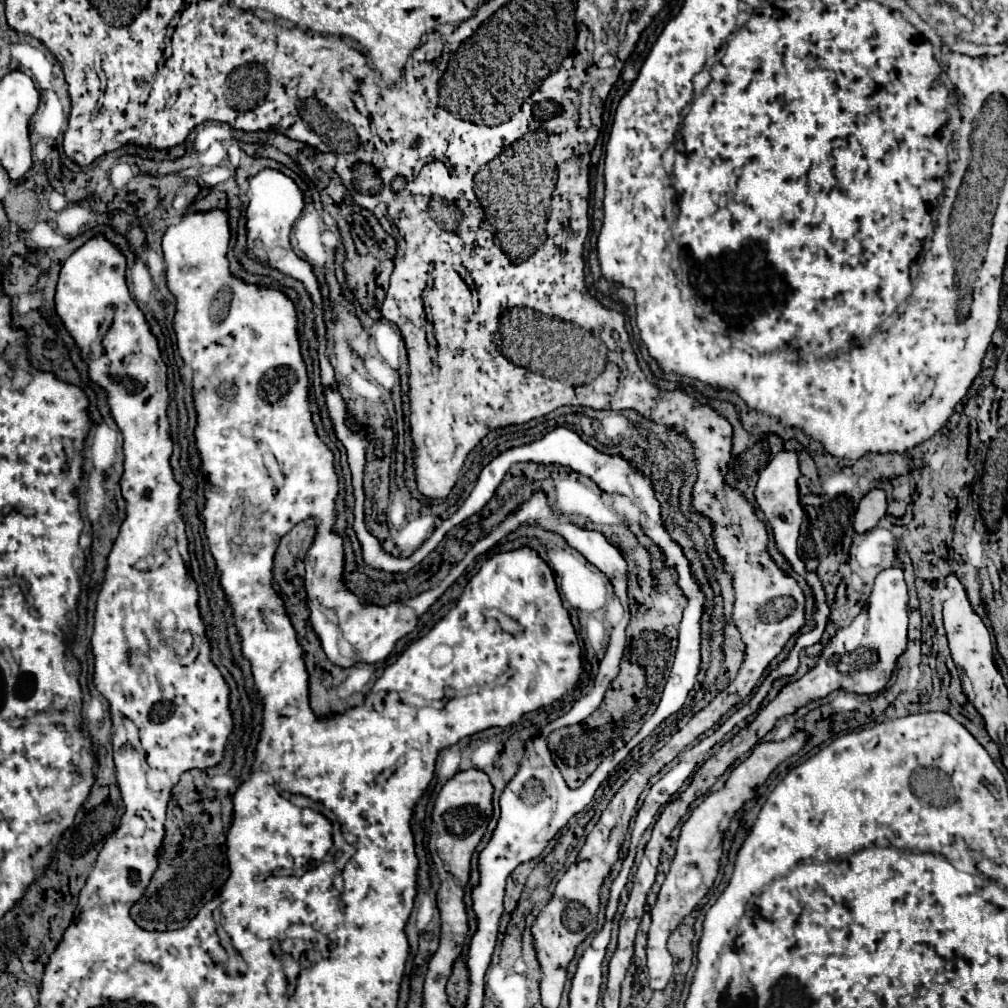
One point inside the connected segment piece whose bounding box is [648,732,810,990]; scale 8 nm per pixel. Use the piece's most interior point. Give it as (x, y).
(695, 867)

